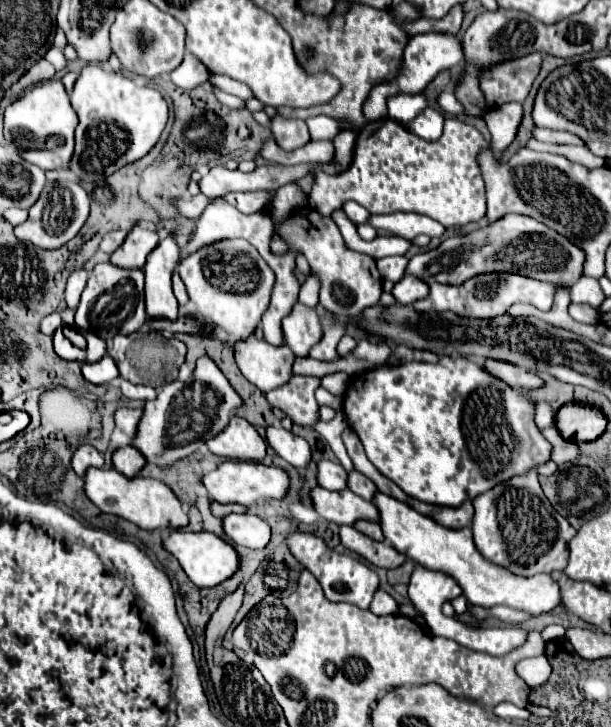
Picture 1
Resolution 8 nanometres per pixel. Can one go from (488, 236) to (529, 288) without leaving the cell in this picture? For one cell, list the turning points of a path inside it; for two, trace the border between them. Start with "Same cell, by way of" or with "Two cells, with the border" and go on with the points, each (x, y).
Two cells, with the border (458, 286), (466, 282), (467, 279), (474, 278), (475, 275), (490, 272), (507, 272), (518, 273), (519, 275), (539, 281), (551, 282), (559, 287)

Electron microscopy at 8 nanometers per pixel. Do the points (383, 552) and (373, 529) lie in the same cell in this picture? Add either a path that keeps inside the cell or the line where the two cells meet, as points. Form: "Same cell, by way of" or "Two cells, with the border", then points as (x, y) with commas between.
Two cells, with the border (354, 525), (361, 533), (367, 535), (367, 537), (371, 537), (371, 539), (374, 539), (375, 541), (386, 542)

